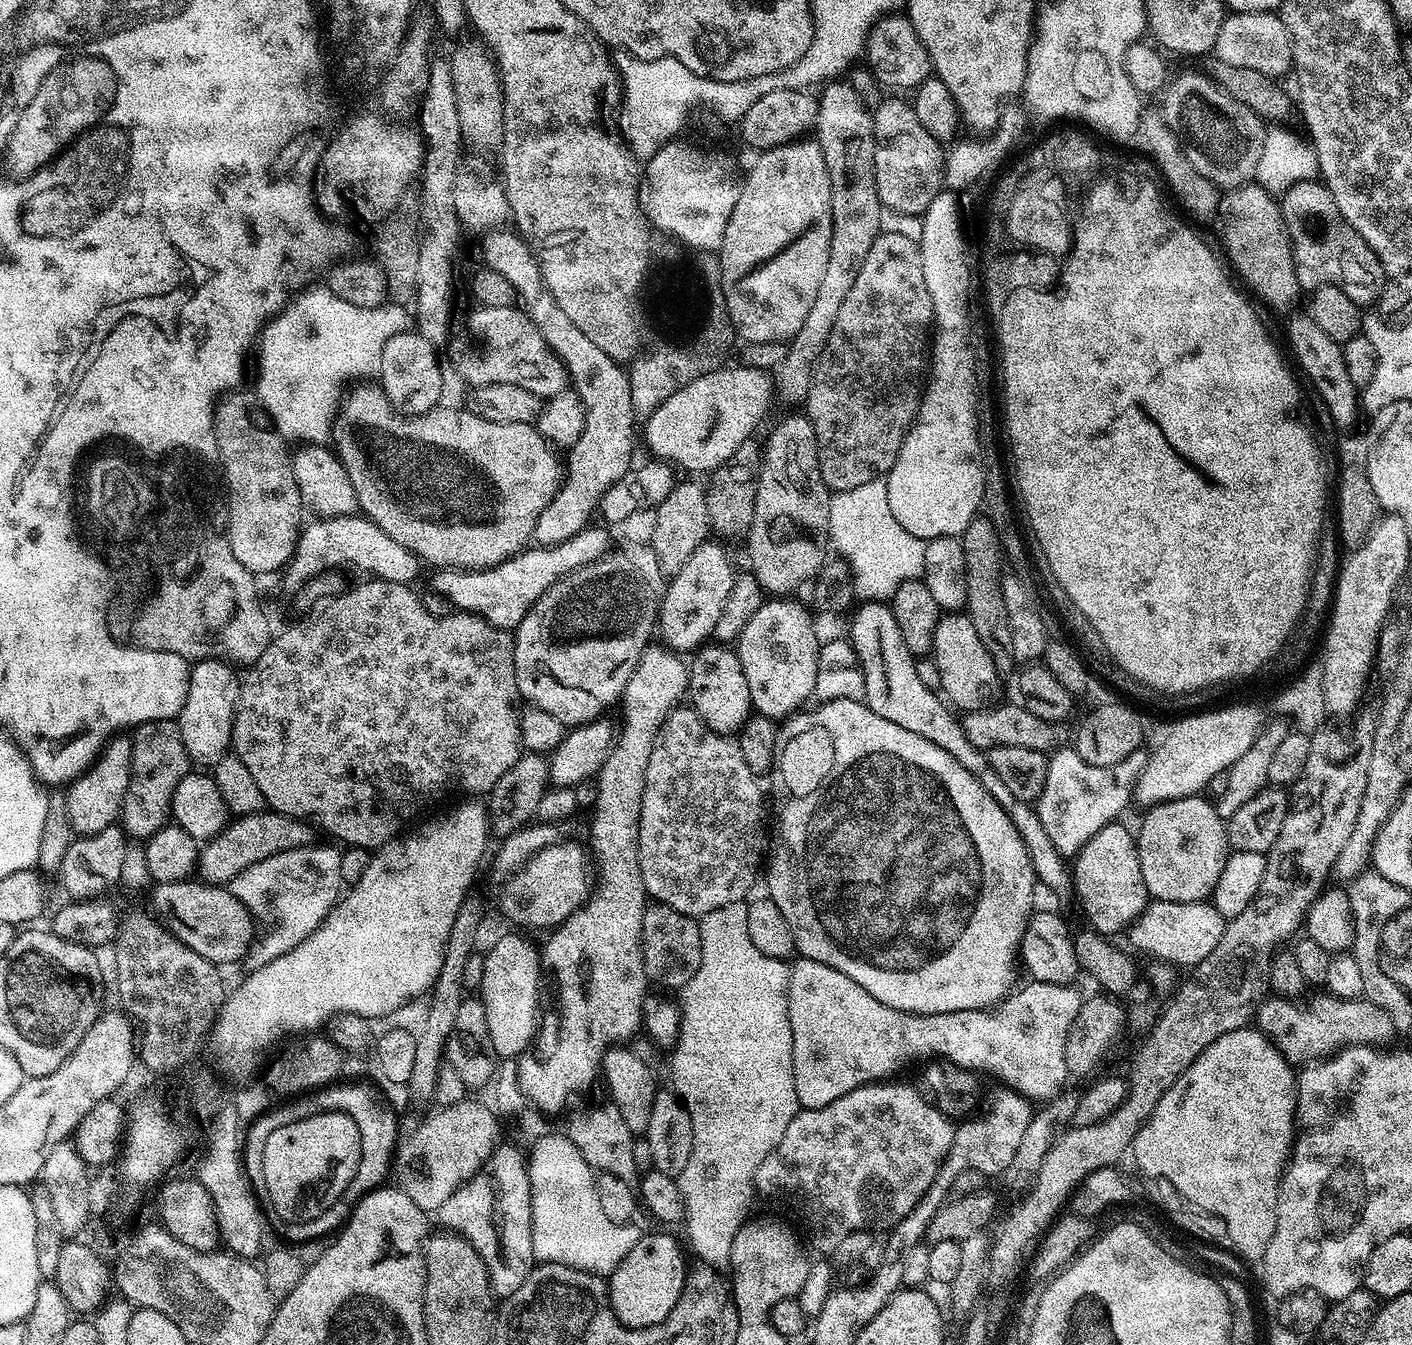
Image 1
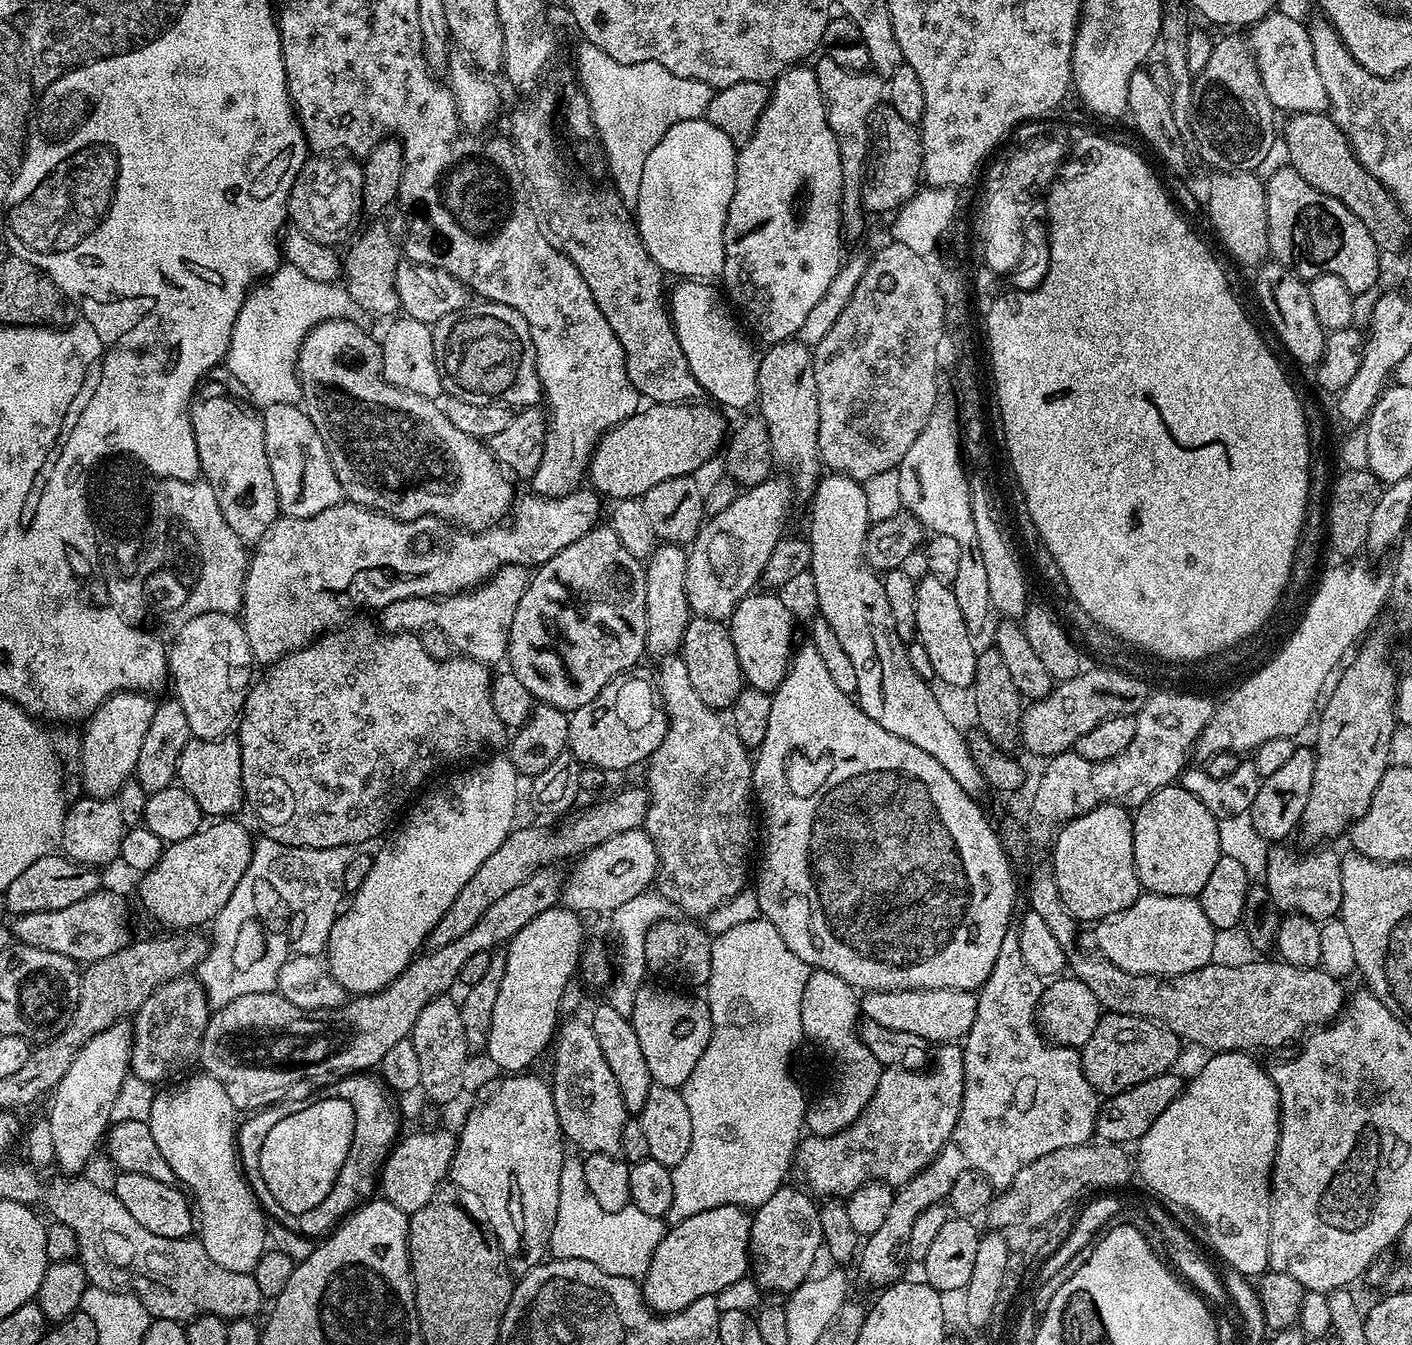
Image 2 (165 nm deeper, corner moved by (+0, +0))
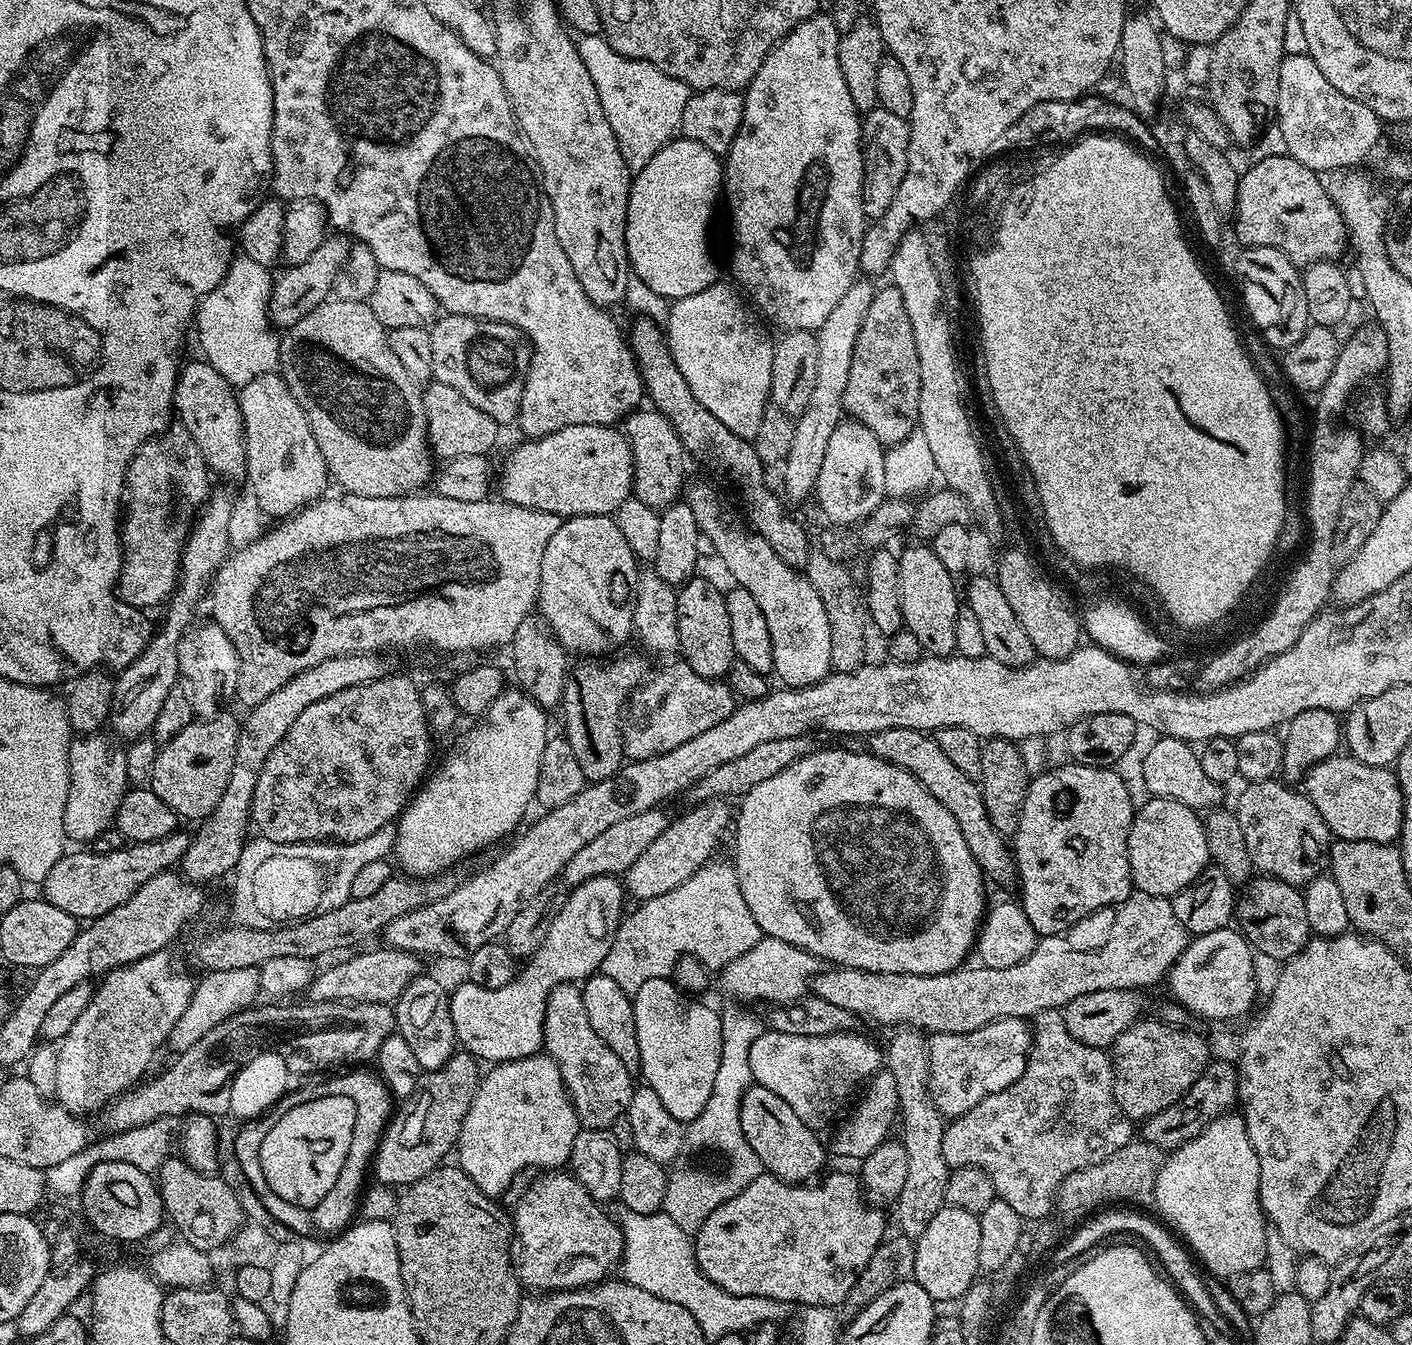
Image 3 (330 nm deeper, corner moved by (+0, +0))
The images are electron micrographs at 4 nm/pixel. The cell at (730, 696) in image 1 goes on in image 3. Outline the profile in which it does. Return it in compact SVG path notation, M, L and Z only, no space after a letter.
M700 574L679 585L676 593L676 609L678 610L678 649L683 663L689 664L698 674L707 680L719 681L727 677L730 666L736 658L734 638L730 638L730 614L726 614L725 593L719 592L708 580L703 580Z

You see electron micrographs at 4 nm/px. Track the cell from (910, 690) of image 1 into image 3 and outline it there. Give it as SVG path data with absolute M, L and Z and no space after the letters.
M845 419L836 427L834 434L830 434L826 458L822 458L822 470L818 470L814 500L820 503L825 518L833 520L833 525L857 525L885 501L885 451L885 445L859 420Z

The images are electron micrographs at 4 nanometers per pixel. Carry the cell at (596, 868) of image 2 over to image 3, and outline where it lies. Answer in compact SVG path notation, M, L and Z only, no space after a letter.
M724 798L707 800L701 804L689 807L685 816L673 819L666 826L666 830L662 834L658 834L658 838L654 838L654 842L650 842L650 846L646 846L646 850L642 850L642 854L635 859L634 864L630 866L627 872L623 873L622 883L629 897L633 896L633 901L643 902L650 898L658 898L658 894L666 894L666 890L674 890L674 886L682 886L682 882L686 882L686 878L690 878L700 869L703 864L709 863L713 859L712 851L716 848L716 843L720 840L720 835L724 832L724 827L729 827L730 812L728 816L729 801Z

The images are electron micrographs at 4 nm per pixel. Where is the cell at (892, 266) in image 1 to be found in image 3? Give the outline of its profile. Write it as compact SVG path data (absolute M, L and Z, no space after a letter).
M894 286L887 287L876 288L874 298L870 302L870 310L866 310L866 318L862 318L862 326L858 330L858 342L854 342L854 360L850 362L850 378L846 378L844 411L851 419L865 424L881 444L891 446L905 440L911 432L917 431L920 422L918 402L920 379L918 346L914 346L914 330L910 330L910 314L906 314L902 294Z

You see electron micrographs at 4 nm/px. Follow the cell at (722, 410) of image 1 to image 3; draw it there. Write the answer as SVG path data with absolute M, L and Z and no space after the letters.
M575 424L562 430L554 430L554 434L546 434L539 438L528 438L523 441L504 460L504 465L498 468L498 492L505 500L518 506L526 506L530 510L546 510L550 514L567 518L569 516L612 516L624 500L633 495L632 490L632 449L628 447L628 437L619 427L610 424Z

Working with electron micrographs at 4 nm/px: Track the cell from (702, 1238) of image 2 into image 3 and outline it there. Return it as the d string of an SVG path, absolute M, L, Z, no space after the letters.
M830 1172L819 1182L809 1184L787 1184L777 1176L761 1174L746 1186L746 1190L715 1205L705 1215L709 1216L701 1222L700 1229L694 1232L696 1262L702 1274L706 1274L710 1282L722 1286L728 1296L774 1298L792 1306L835 1309L843 1305L850 1294L850 1286L854 1286L858 1274L866 1262L870 1262L870 1254L874 1254L886 1238L886 1231L884 1216L880 1213L883 1211L866 1199L859 1175Z

